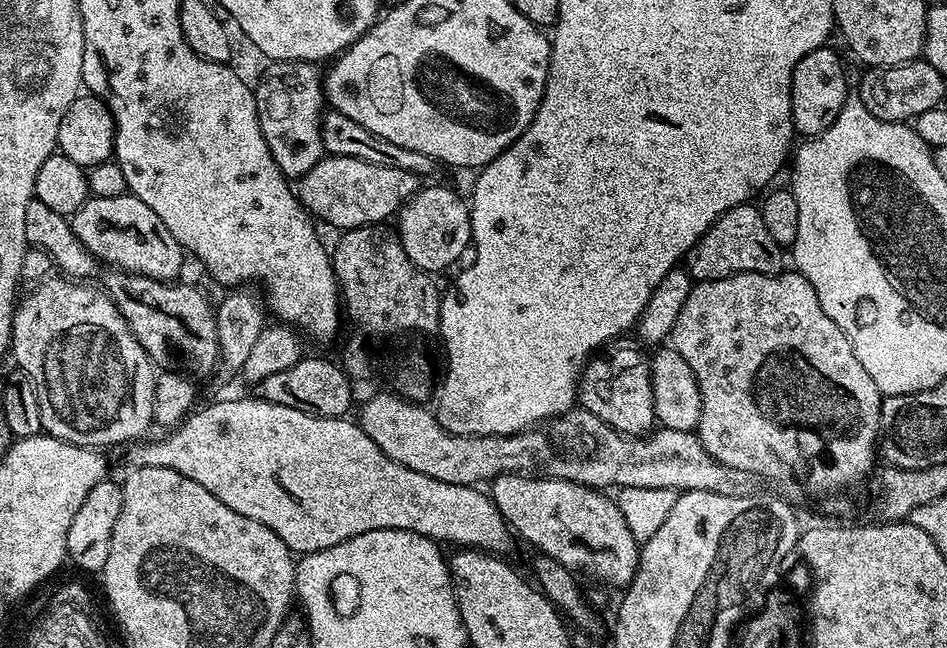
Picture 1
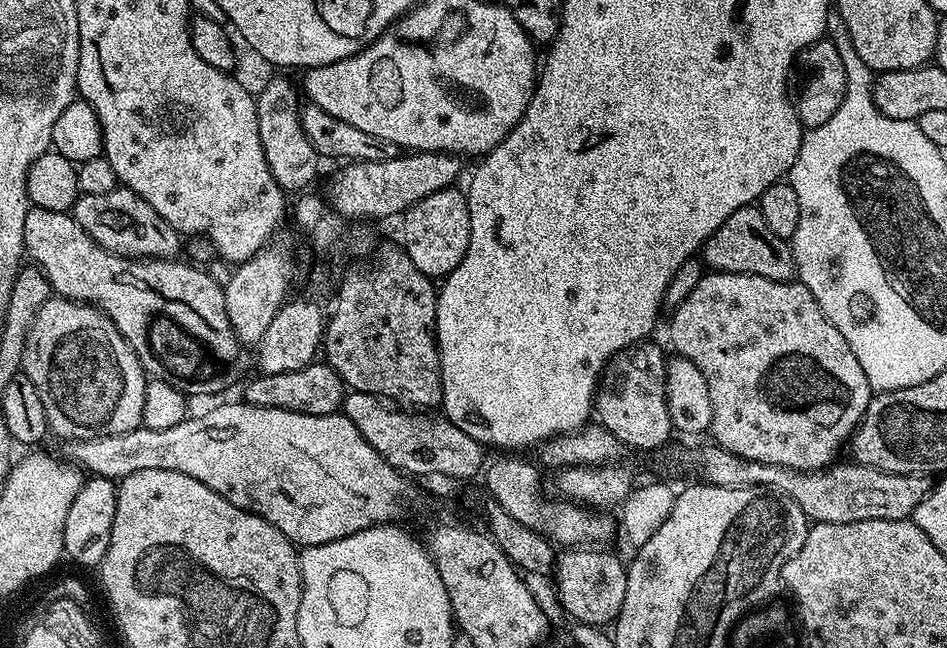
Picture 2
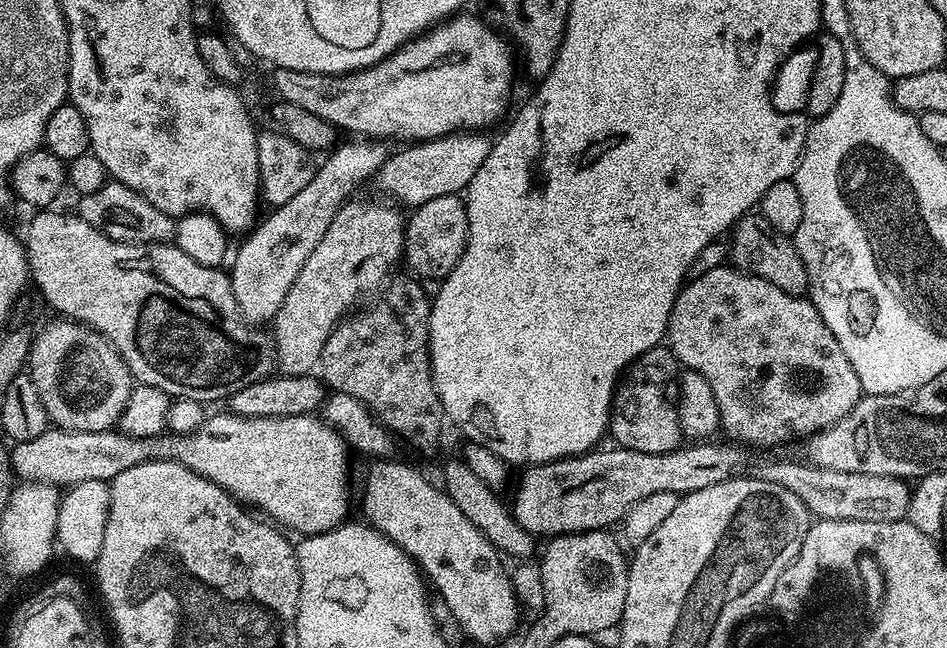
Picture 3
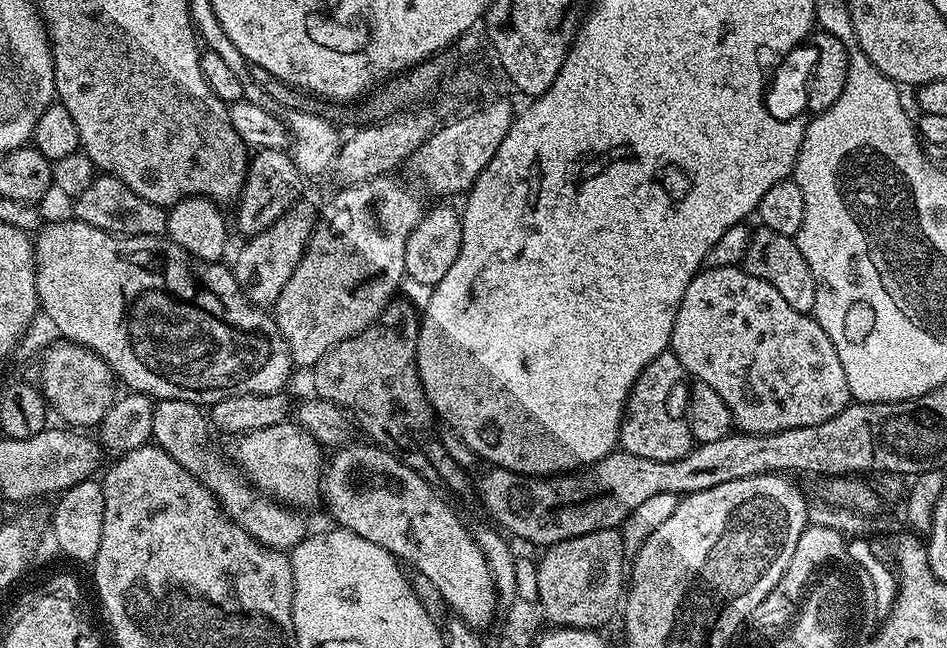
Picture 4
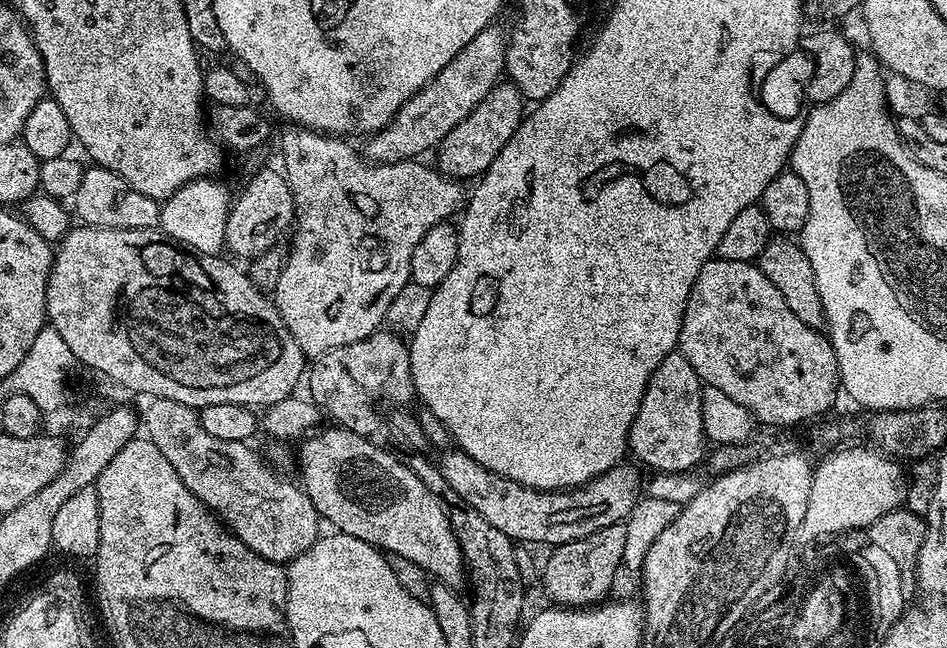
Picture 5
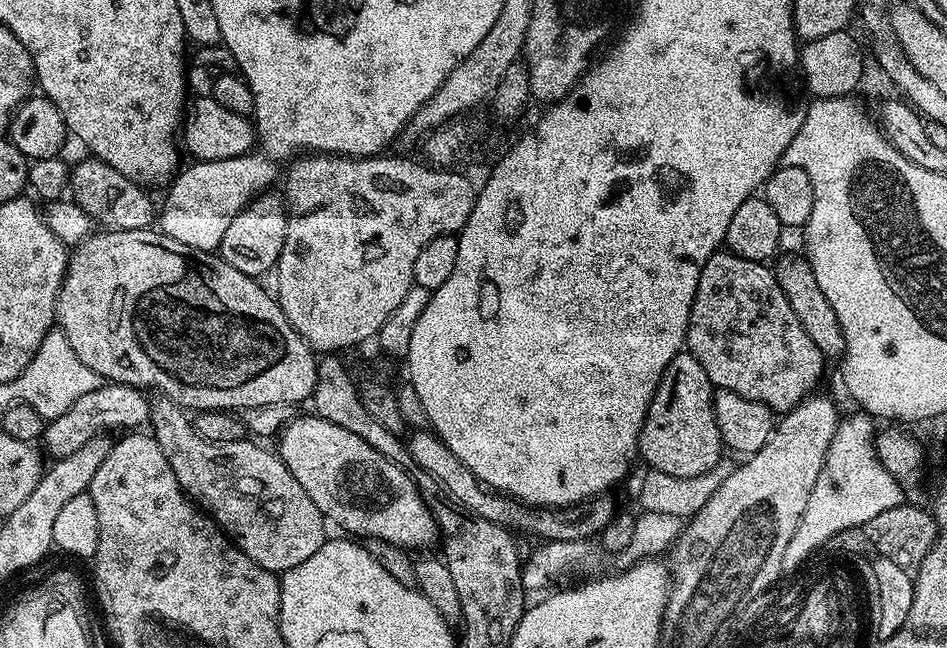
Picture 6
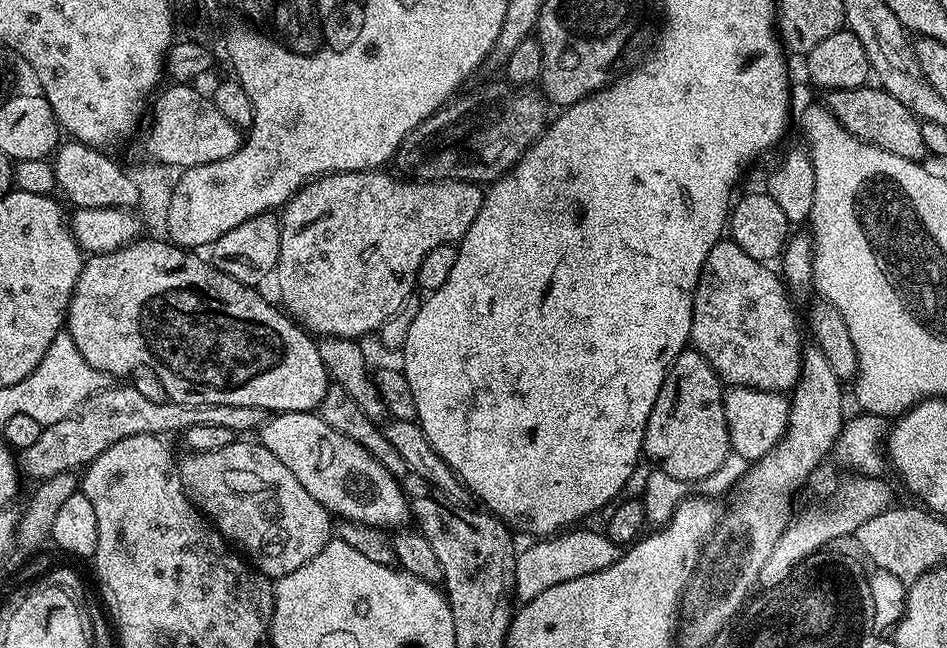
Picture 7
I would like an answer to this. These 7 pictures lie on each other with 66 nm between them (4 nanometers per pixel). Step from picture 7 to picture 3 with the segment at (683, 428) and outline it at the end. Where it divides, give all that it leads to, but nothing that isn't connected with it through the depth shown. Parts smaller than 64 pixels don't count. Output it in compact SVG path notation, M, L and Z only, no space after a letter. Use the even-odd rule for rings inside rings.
M657 346L642 354L634 363L629 364L622 379L616 385L616 394L612 397L610 417L610 436L622 448L638 450L642 454L666 454L674 452L682 444L678 406L680 405L680 373L682 365L672 353L671 347Z

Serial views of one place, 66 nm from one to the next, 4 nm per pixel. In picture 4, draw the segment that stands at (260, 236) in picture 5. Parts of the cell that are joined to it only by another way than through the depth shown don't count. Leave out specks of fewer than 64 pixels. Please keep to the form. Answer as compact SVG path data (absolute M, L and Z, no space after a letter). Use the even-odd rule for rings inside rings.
M261 148L248 161L248 173L244 179L244 188L235 205L236 224L245 232L245 237L251 238L260 232L265 232L282 214L296 203L302 177L296 164L287 151L280 148Z

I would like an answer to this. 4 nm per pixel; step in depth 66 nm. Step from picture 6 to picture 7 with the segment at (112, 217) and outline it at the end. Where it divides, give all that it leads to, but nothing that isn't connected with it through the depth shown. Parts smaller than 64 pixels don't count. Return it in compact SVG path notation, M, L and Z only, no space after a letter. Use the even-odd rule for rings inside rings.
M64 142L57 147L51 166L56 175L57 189L61 193L64 191L65 201L68 199L76 208L108 207L132 210L137 207L138 189L134 186L129 169L115 164L106 153L107 151L93 148L90 144L79 142Z

